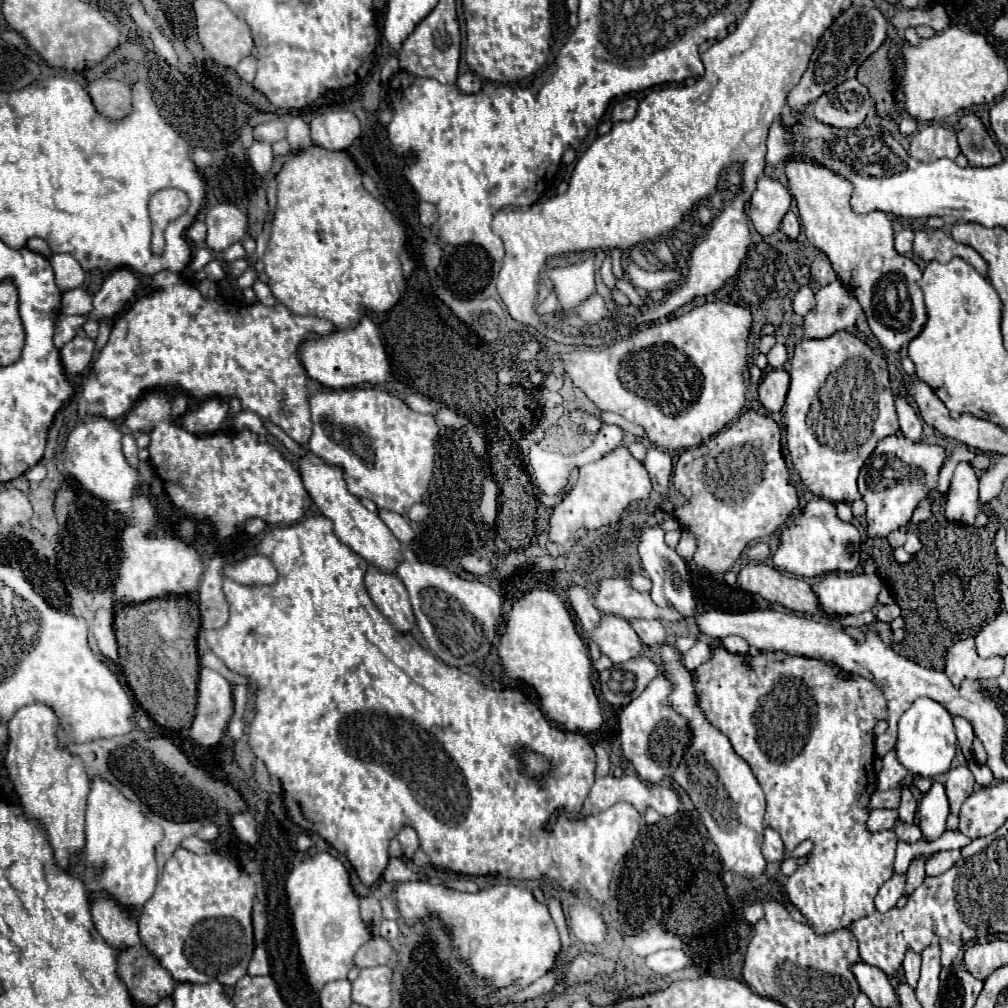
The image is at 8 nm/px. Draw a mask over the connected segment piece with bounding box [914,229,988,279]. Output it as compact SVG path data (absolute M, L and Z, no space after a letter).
M940 229L916 231L914 255L918 255L926 263L928 261L948 263L952 257L962 257L966 263L970 263L978 273L982 273L988 279L988 265L982 259L982 255L978 251L974 251L970 245L956 243L948 233L940 231Z

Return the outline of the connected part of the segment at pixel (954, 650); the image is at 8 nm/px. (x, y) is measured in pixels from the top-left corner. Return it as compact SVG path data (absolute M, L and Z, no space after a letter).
M968 637L950 647L944 671L954 683L954 687L960 687L964 679L992 679L992 677L998 677L1002 669L1004 669L1002 657L982 659L976 653L974 637Z

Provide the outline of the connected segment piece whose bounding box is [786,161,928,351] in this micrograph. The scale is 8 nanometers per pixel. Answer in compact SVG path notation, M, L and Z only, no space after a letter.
M788 161L786 175L790 191L798 203L806 239L818 251L826 253L840 283L850 287L850 295L858 299L870 331L876 335L880 345L890 351L900 351L916 339L916 335L920 335L928 313L924 311L924 295L918 285L922 271L912 259L894 249L894 229L890 217L882 211L856 215L850 209L852 183L834 175L826 167L818 167L808 161Z

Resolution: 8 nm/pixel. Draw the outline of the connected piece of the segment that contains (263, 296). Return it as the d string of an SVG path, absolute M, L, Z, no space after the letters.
M256 281L256 283L254 283L254 293L256 293L258 301L260 301L260 303L264 303L266 307L272 307L272 305L276 303L276 299L274 299L274 295L272 295L270 287L268 287L266 283L262 283L262 281Z

